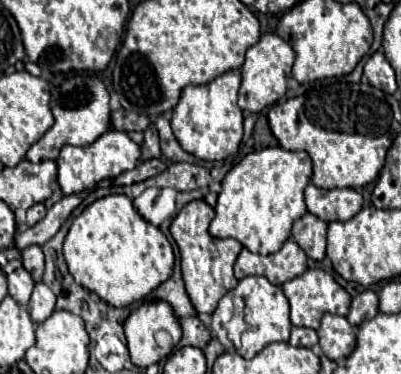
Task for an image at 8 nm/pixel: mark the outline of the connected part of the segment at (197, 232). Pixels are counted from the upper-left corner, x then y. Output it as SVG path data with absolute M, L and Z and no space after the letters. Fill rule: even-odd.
M190 201L172 221L170 233L178 243L182 257L182 275L190 301L198 313L214 313L216 303L222 295L236 287L236 277L232 273L234 261L242 251L242 243L236 239L219 239L208 233L210 221L214 219L214 209L204 201ZM214 241L214 243L212 243ZM212 245L212 247L210 247ZM212 253L212 255L210 255Z

